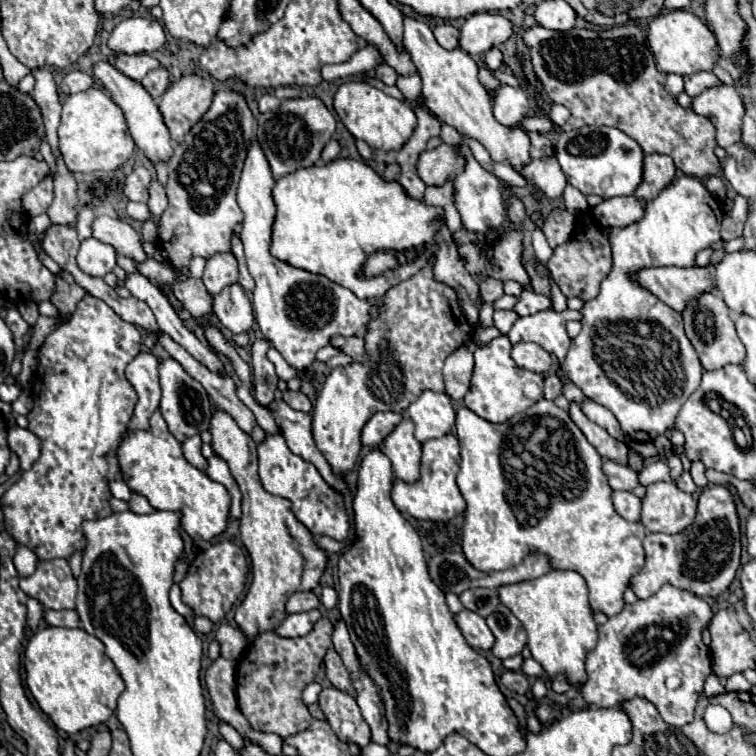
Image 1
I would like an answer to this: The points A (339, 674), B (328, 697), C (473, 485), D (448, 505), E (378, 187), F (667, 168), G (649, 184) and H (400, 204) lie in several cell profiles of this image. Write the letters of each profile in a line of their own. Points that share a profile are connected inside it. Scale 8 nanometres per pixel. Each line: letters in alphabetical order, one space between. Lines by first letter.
A
B
C
D
E H
F G

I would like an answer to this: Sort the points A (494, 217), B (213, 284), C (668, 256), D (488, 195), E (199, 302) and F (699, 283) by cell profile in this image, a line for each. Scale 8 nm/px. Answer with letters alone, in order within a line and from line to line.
A D
B
C
E
F

